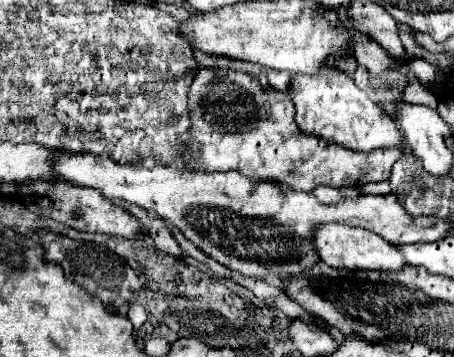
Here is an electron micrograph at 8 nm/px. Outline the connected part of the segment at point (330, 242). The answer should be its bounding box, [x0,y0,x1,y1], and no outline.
[312,224,406,270]

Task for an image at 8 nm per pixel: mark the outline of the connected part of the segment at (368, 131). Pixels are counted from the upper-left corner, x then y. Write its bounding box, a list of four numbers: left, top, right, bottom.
[288,66,402,152]

